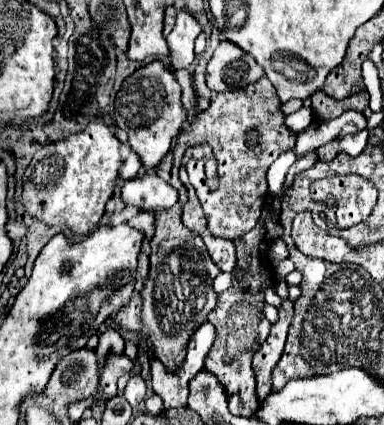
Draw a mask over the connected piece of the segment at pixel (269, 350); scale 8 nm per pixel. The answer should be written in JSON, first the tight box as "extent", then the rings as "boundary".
{"extent":[253,298,293,400],"boundary":[[[287,298],[287,300],[283,300],[283,306],[279,308],[279,322],[271,326],[269,338],[261,344],[261,348],[253,356],[253,370],[255,370],[255,378],[257,378],[257,398],[259,400],[263,400],[265,396],[269,396],[273,392],[271,390],[271,372],[283,354],[283,346],[285,346],[285,338],[287,338],[291,320],[293,320],[293,302]]]}

